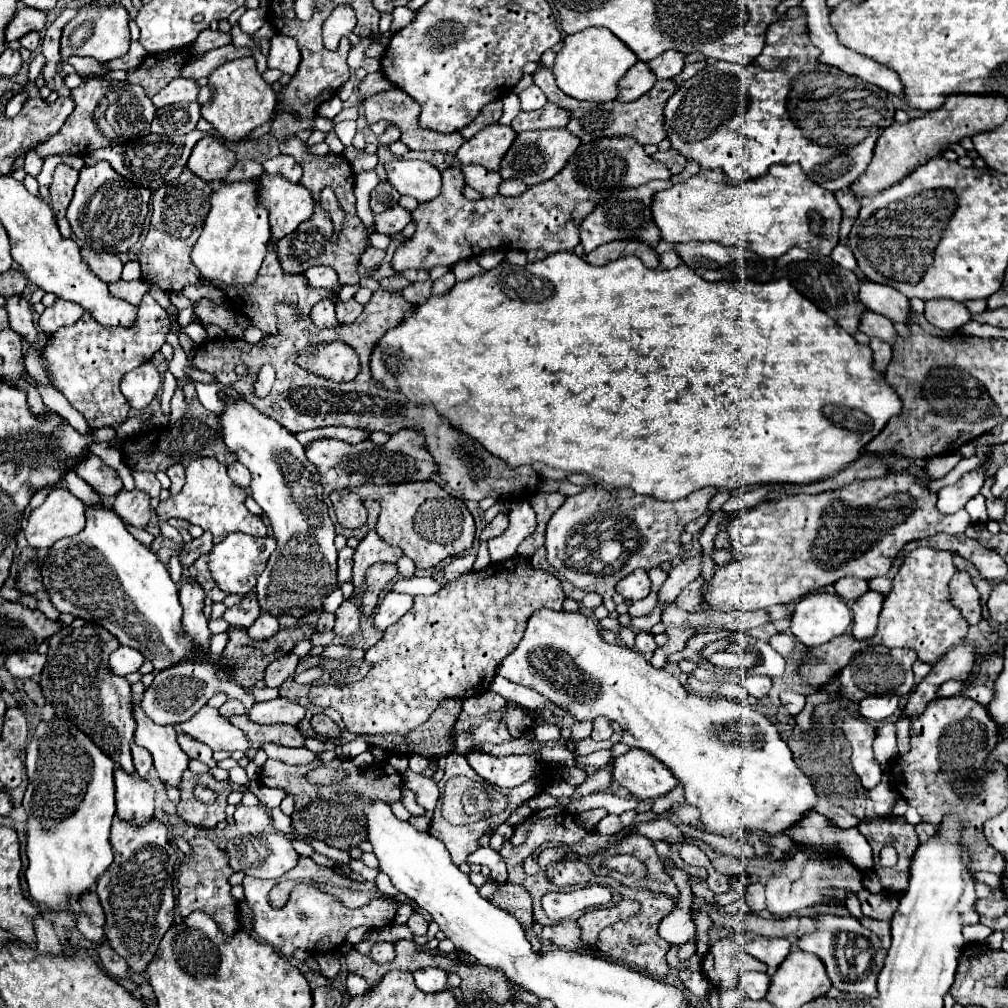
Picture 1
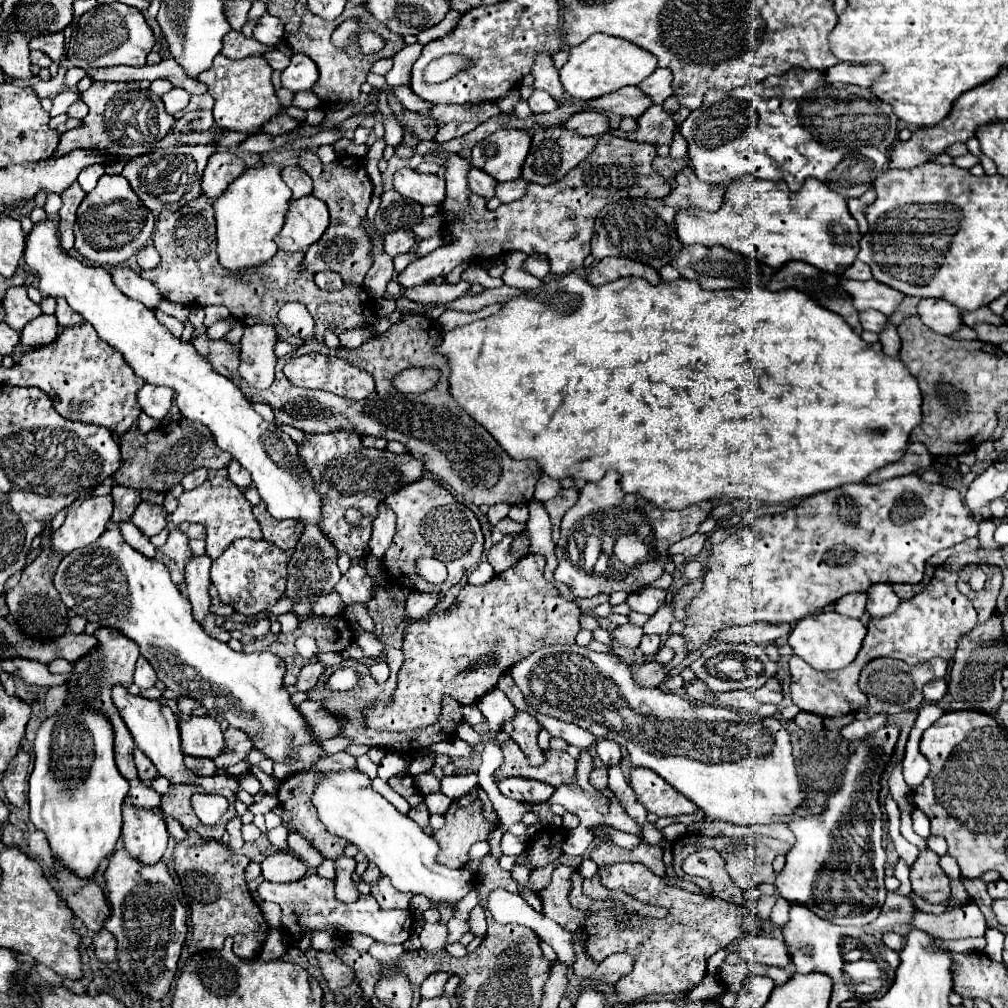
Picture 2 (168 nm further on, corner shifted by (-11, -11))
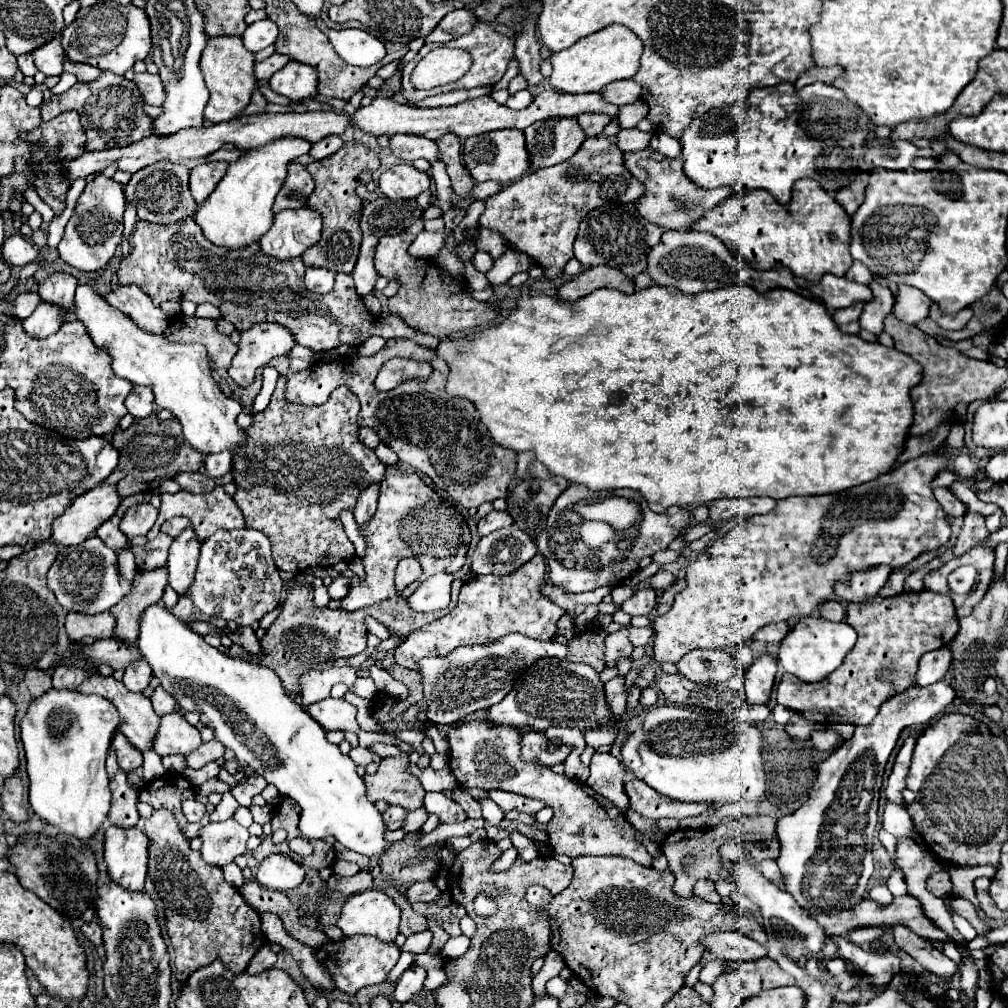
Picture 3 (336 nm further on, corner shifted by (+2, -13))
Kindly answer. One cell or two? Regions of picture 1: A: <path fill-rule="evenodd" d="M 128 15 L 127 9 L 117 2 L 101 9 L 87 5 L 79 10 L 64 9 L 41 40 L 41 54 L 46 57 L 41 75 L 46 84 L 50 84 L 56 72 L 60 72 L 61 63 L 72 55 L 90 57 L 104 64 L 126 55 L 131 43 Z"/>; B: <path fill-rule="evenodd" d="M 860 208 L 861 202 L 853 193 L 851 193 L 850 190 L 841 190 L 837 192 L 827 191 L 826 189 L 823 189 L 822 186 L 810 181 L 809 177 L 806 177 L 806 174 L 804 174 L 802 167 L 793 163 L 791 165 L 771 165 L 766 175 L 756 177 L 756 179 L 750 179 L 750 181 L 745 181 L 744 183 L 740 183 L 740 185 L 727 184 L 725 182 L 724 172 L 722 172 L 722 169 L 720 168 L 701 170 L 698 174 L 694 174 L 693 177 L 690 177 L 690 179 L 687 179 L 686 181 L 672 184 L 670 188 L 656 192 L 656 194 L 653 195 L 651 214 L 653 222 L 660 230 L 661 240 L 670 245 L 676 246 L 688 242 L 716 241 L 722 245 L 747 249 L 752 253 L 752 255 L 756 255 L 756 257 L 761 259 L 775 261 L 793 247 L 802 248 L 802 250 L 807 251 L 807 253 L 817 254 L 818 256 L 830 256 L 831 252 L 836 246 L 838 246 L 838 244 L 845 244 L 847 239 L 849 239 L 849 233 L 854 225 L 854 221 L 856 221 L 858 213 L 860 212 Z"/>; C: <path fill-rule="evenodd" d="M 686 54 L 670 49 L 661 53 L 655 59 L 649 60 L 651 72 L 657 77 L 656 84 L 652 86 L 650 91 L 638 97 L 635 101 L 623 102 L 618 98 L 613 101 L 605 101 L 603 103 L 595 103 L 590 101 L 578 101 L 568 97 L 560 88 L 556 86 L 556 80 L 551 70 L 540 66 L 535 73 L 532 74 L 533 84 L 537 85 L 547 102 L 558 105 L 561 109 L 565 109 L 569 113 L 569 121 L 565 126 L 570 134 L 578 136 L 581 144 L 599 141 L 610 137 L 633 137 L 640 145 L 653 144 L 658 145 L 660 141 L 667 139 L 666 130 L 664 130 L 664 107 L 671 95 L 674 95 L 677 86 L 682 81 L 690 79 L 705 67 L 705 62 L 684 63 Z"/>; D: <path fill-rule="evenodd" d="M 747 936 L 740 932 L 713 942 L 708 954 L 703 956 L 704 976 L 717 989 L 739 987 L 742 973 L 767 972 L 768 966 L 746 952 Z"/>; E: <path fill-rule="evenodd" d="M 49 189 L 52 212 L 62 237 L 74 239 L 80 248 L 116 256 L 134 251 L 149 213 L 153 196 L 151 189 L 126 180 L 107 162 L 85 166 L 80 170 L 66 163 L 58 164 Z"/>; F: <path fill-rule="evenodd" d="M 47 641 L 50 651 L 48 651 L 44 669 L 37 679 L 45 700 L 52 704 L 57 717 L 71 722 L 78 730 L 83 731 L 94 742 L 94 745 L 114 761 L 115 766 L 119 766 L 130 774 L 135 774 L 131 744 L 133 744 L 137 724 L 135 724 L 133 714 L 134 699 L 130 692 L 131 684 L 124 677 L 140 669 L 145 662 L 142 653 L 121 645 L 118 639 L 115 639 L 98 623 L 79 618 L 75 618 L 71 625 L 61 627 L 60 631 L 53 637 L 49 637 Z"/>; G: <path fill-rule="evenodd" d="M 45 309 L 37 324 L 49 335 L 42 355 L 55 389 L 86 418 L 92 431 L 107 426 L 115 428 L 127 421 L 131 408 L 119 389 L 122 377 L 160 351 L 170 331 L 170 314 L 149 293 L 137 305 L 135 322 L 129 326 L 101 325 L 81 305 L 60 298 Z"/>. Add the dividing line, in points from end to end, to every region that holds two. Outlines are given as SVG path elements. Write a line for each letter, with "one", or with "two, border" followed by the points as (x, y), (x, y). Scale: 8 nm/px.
A: two, border (77, 10), (75, 15), (61, 30), (60, 56), (63, 60)
B: two, border (835, 192), (834, 198), (841, 213), (838, 230), (838, 240), (840, 242)
C: two, border (685, 64), (679, 73), (657, 80)
D: one
E: two, border (80, 170), (65, 215), (70, 225), (71, 237)
F: two, border (120, 644), (109, 656), (108, 665), (111, 672), (123, 677)
G: two, border (86, 311), (73, 324), (62, 326), (49, 336)

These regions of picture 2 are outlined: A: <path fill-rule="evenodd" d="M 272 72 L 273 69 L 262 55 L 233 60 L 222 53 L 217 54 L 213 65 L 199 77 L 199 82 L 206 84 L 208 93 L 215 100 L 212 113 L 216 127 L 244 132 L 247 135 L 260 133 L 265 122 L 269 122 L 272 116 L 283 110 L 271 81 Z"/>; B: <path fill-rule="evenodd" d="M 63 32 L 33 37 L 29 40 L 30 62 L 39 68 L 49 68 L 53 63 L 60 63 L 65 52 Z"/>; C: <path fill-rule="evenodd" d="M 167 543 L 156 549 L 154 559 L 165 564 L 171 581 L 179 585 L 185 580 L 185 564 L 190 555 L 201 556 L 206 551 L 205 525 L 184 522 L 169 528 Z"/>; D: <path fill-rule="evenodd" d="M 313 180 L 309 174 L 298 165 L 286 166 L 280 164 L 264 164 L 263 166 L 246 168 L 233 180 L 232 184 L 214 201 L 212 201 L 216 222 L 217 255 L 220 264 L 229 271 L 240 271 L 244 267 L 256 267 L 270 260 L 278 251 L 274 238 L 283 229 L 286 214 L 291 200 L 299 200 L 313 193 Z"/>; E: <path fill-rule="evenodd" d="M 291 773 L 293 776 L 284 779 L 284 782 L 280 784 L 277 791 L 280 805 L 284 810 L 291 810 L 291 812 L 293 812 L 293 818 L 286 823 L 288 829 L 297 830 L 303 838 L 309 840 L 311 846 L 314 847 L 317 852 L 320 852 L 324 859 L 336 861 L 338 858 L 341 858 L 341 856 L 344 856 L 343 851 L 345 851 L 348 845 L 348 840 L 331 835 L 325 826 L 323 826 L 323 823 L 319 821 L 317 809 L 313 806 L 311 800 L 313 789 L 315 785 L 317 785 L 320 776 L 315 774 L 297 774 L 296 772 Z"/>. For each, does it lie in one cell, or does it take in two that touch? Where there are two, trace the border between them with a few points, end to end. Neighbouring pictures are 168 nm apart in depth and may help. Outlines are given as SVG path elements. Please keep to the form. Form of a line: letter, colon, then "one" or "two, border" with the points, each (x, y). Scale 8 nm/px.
A: one
B: two, border (30, 50), (39, 49), (54, 62)
C: two, border (178, 527), (186, 535), (188, 548), (191, 553)
D: two, border (282, 169), (281, 177), (290, 189), (292, 199)
E: one

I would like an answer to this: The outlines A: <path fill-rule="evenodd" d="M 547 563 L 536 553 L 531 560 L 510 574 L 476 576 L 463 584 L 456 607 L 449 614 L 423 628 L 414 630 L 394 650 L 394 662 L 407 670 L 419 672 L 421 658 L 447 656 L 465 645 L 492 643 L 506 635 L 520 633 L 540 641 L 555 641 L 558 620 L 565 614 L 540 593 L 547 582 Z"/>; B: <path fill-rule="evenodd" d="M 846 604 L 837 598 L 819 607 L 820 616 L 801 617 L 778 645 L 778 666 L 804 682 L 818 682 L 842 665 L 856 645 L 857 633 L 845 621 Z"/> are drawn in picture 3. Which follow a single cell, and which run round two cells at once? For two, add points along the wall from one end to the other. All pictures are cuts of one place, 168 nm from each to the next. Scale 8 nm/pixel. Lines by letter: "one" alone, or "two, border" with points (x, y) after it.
A: one
B: two, border (820, 616), (834, 622), (845, 621)

